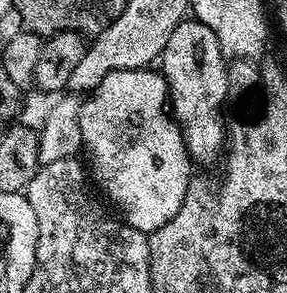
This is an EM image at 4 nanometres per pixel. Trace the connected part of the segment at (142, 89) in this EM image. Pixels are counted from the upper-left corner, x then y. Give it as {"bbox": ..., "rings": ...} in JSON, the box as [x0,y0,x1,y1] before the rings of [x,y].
{"bbox":[80,69,192,236],"rings":[[[157,69],[108,72],[98,87],[85,95],[80,112],[80,132],[85,153],[90,153],[89,173],[96,186],[98,181],[97,189],[118,205],[117,213],[126,225],[149,236],[156,228],[164,228],[164,224],[180,212],[190,187],[192,159],[186,150],[182,129],[168,109],[166,79]]]}

